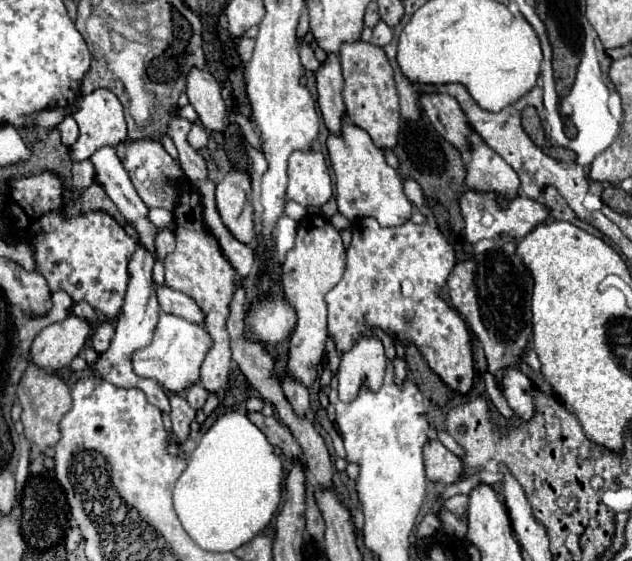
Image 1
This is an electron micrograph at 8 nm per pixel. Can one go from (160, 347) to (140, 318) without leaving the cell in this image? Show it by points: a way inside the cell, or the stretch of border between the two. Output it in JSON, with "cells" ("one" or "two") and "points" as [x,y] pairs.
{"cells":"two","points":[[162,311],[158,319],[157,329],[154,331],[153,341],[146,348],[137,350],[133,354],[132,365],[137,376],[156,380],[169,395]]}

